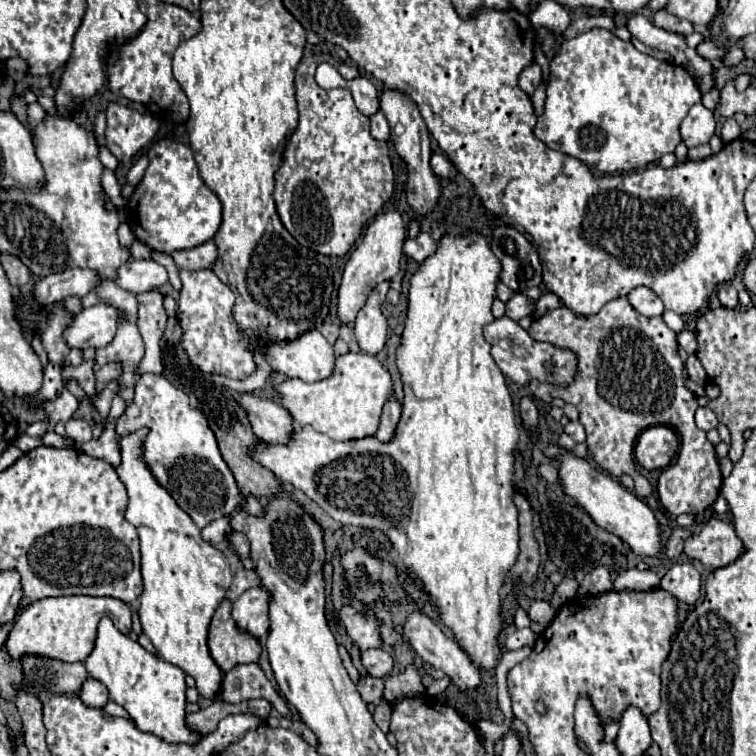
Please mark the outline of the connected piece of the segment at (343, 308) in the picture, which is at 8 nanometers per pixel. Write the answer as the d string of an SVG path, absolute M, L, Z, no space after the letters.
M397 210L381 212L375 216L371 226L367 226L363 242L355 248L355 252L349 256L345 270L343 270L343 280L339 286L339 302L337 302L337 316L341 318L343 324L353 324L357 312L363 308L369 292L385 282L391 280L399 268L401 268L401 256L403 256L403 242L405 242L405 224L399 216Z

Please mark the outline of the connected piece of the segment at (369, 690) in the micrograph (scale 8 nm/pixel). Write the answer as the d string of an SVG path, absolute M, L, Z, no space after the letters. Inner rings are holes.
M361 676L357 682L357 690L365 704L377 706L383 700L383 680L373 676Z

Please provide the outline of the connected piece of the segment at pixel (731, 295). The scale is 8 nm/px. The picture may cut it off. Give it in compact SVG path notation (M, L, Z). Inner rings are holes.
M731 284L721 286L721 290L719 290L719 300L721 300L721 304L723 304L725 308L737 308L737 306L739 306L739 296L737 296L735 286L731 286Z

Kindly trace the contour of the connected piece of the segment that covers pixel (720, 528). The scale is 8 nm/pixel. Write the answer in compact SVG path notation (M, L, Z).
M711 518L697 536L685 542L685 554L711 570L733 564L743 552L745 546L735 534L735 528L719 518Z

